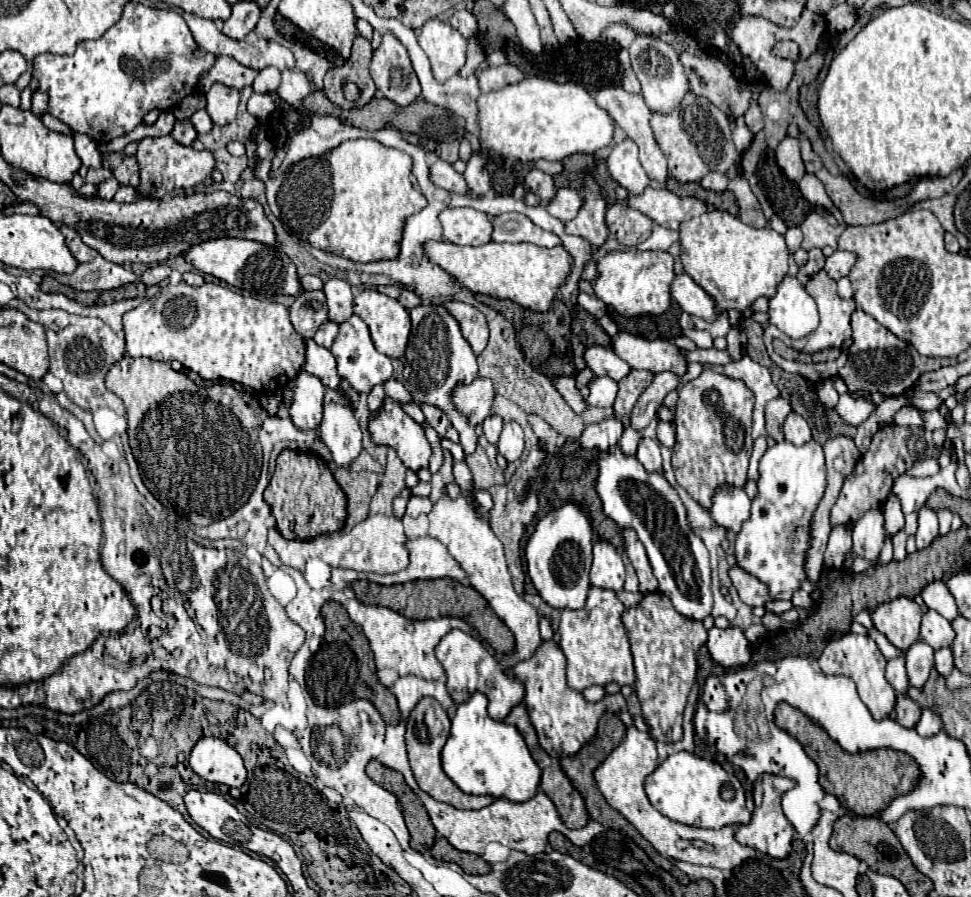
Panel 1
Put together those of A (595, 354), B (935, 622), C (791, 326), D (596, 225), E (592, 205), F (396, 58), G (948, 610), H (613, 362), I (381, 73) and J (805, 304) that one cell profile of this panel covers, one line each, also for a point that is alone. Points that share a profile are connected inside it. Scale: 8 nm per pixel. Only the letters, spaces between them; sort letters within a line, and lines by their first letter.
A H
B
C J
D E
F I
G

